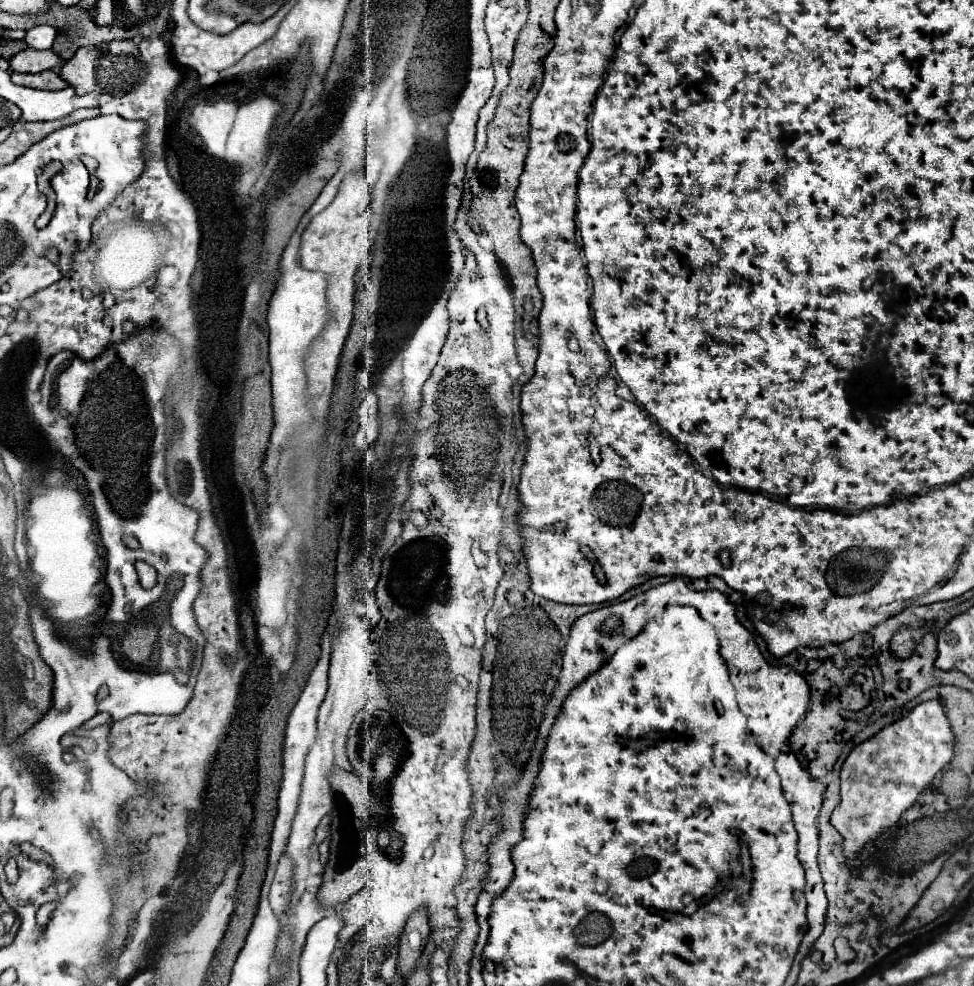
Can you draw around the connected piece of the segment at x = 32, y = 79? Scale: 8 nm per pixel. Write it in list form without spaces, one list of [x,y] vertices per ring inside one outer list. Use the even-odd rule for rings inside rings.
[[[42,71],[42,73],[12,73],[12,81],[16,85],[24,85],[24,87],[32,87],[32,89],[48,89],[48,91],[54,91],[54,89],[66,89],[68,83],[54,71]]]

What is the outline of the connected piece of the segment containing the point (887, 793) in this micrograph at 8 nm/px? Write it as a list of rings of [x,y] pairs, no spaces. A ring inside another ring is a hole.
[[[940,701],[916,705],[908,717],[888,725],[872,739],[854,747],[842,765],[842,801],[834,809],[830,823],[844,837],[844,855],[850,865],[858,867],[858,851],[866,841],[876,839],[886,827],[892,827],[900,815],[916,803],[918,793],[928,787],[934,775],[952,759],[950,723]]]

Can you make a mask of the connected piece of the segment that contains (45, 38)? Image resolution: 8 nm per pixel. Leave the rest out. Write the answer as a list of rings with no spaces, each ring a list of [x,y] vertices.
[[[36,25],[30,31],[26,31],[26,43],[32,49],[50,49],[52,41],[56,37],[56,29],[50,25]]]

